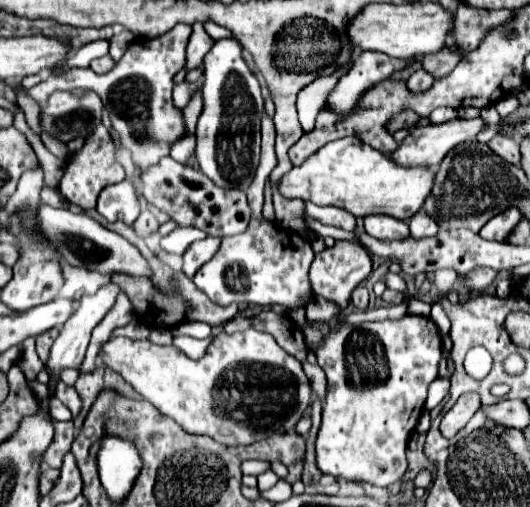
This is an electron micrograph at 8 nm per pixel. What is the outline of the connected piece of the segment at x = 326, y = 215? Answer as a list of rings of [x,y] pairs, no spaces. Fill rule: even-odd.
[[[305,203],[305,213],[313,219],[319,219],[323,225],[333,225],[333,227],[341,227],[345,231],[353,231],[355,229],[355,217],[349,215],[345,209],[337,209],[337,207],[317,207],[313,203]]]

